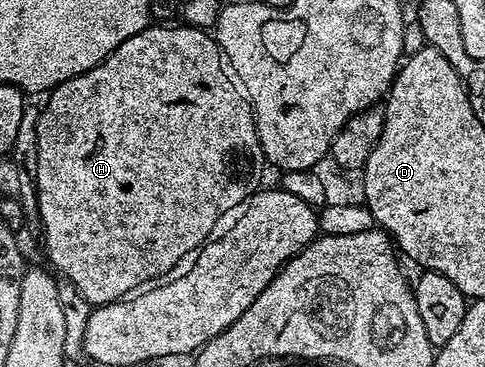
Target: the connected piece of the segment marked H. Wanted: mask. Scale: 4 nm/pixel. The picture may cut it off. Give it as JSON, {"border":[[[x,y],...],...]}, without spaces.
{"border":[[[150,25],[135,33],[135,37],[127,37],[127,41],[123,41],[123,45],[119,45],[119,49],[111,52],[102,63],[95,65],[95,69],[79,77],[71,77],[71,81],[63,81],[63,85],[54,87],[48,92],[46,99],[49,100],[40,108],[37,191],[45,255],[49,258],[48,266],[64,282],[72,283],[73,288],[79,289],[81,298],[90,305],[114,303],[116,299],[132,296],[138,289],[168,276],[168,271],[184,255],[192,256],[214,234],[212,231],[216,229],[217,222],[228,211],[236,212],[262,186],[261,170],[266,170],[267,167],[265,155],[259,145],[253,107],[245,98],[244,91],[235,82],[216,38],[208,30],[200,27],[157,26],[161,27]]]}

